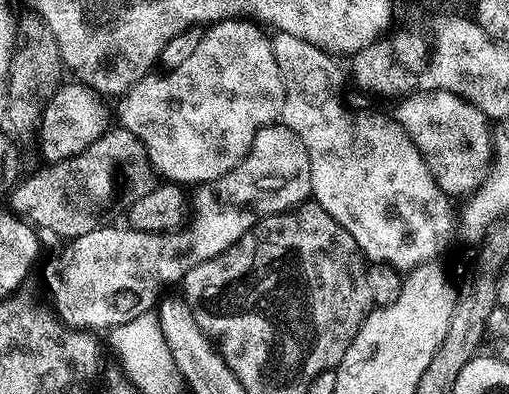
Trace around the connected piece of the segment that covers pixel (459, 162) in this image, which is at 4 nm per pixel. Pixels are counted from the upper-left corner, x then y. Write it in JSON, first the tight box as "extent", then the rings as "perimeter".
{"extent":[395,88,493,199],"perimeter":[[[425,88],[406,93],[396,102],[395,119],[403,131],[407,131],[411,143],[415,143],[419,155],[423,155],[425,168],[431,171],[435,183],[439,183],[451,199],[464,198],[481,184],[491,164],[493,139],[490,118],[479,111],[479,107],[451,91]]]}

